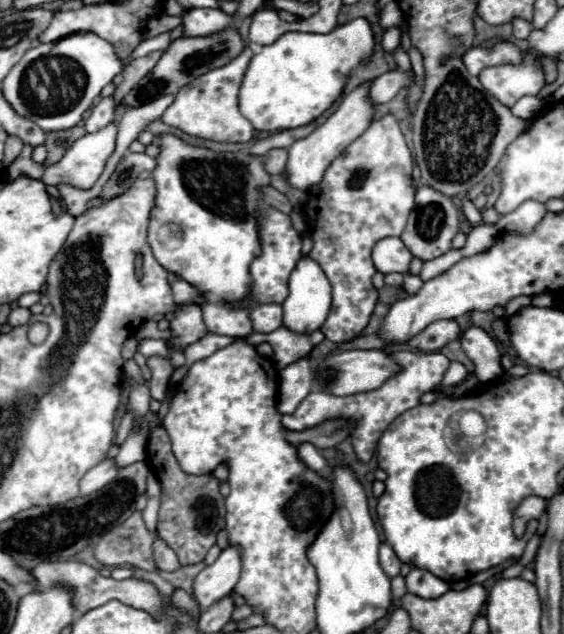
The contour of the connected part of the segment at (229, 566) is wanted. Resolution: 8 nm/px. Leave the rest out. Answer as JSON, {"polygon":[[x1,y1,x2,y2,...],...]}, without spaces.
{"polygon":[[227,547,221,551,213,565,207,565,193,581,193,597,201,611,215,605,219,599,227,597,235,583,239,581,241,557,237,547]]}

